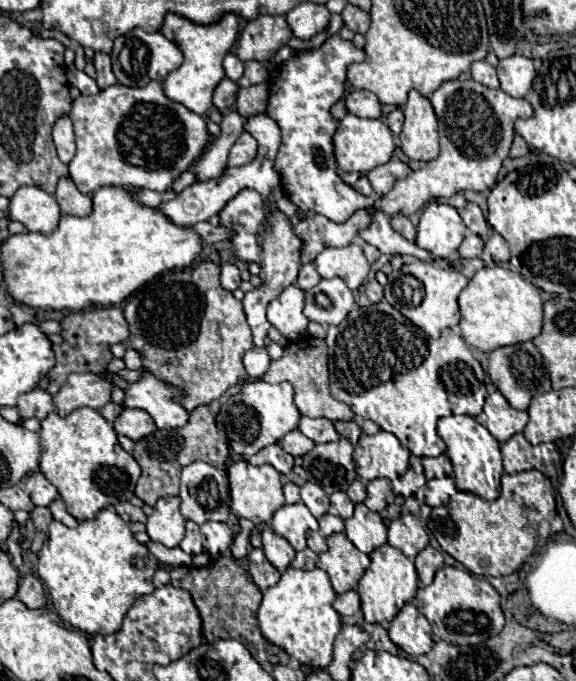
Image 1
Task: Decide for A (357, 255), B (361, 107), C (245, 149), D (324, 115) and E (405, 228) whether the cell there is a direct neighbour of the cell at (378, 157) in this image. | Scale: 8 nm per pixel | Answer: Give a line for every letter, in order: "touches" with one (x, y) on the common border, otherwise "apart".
A: apart
B: touches (364, 117)
C: apart
D: touches (333, 147)
E: apart

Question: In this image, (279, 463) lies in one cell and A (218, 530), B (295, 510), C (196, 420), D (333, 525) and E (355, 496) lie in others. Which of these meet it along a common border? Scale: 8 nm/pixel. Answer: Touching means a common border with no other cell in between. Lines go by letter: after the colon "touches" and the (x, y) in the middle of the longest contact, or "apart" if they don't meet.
A: apart
B: apart
C: apart
D: apart
E: apart

